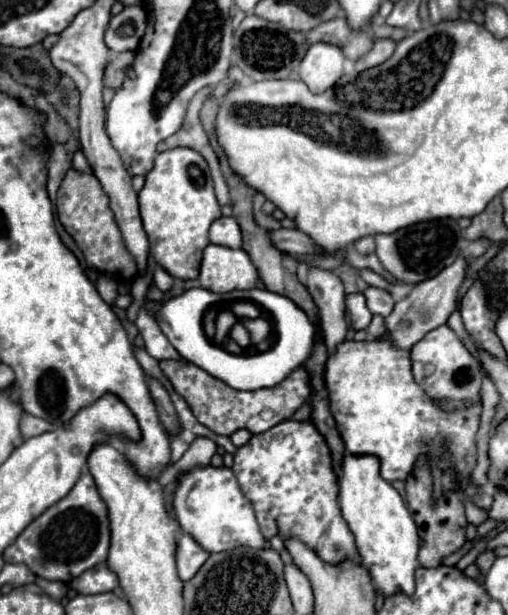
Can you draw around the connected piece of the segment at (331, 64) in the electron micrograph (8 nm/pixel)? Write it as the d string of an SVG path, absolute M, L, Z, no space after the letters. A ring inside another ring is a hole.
M313 43L299 67L299 79L313 91L323 93L343 75L345 55L339 47L327 43Z

